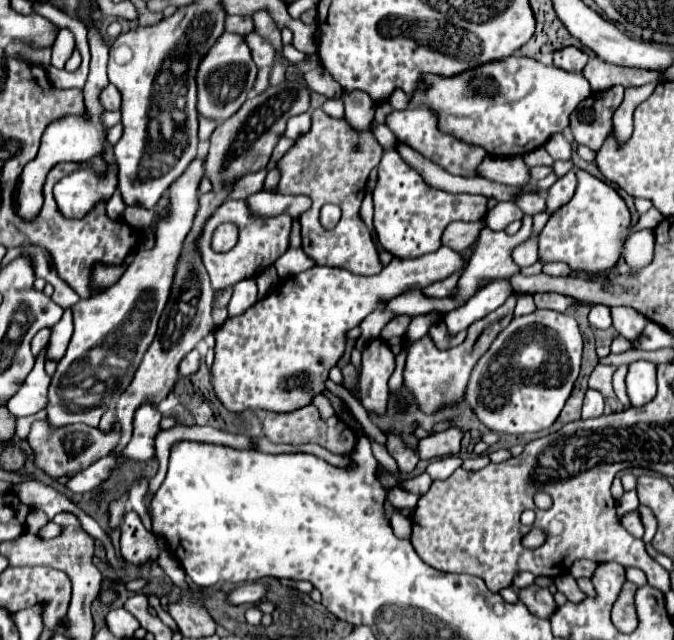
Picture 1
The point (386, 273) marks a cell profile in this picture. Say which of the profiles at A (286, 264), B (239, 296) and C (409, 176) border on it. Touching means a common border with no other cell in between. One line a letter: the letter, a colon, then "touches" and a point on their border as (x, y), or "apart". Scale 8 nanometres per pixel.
A: touches (298, 273)
B: touches (245, 310)
C: touches (419, 256)

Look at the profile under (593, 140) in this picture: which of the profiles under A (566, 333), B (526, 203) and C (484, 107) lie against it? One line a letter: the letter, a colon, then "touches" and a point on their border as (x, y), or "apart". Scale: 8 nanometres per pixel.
A: apart
B: apart
C: touches (576, 108)

